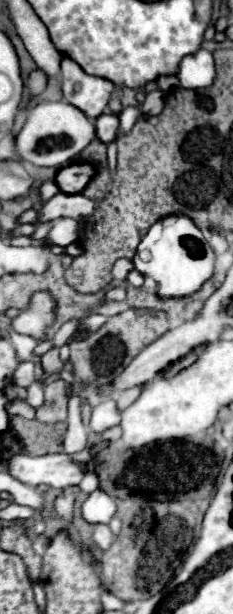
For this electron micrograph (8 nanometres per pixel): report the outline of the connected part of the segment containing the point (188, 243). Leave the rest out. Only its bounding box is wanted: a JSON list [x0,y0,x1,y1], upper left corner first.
[132,214,214,298]

